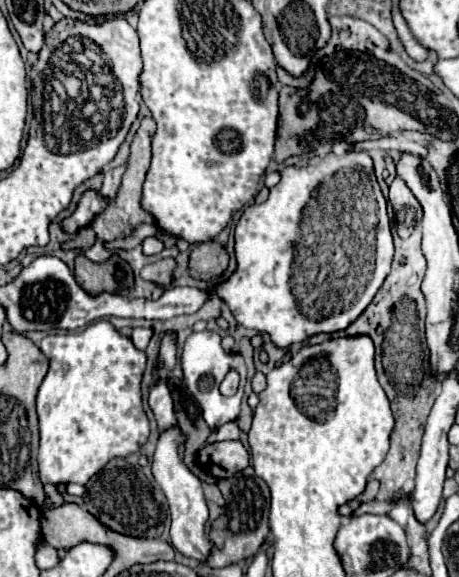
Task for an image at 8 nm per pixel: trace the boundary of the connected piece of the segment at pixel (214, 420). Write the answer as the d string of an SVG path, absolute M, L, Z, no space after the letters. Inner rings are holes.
M203 330L203 332L193 332L183 346L183 354L181 354L181 368L183 368L183 378L185 378L185 386L189 388L189 392L195 396L195 400L201 404L203 410L203 418L209 424L211 430L237 420L239 416L239 406L241 406L241 398L243 398L243 386L245 386L245 376L247 376L247 366L241 354L227 354L221 348L221 336L213 330ZM229 370L237 370L241 376L241 384L237 394L233 396L221 396L219 392L219 384L223 382L223 378L227 376Z

